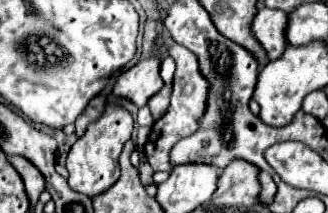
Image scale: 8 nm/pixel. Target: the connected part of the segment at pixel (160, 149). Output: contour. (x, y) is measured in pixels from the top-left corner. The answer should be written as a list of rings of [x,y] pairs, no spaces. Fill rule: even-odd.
[[[171,42],[167,46],[167,54],[177,62],[171,106],[163,118],[155,120],[151,134],[149,134],[149,140],[145,144],[145,156],[147,156],[147,162],[153,166],[153,170],[171,172],[173,166],[169,162],[169,152],[181,138],[187,138],[189,134],[197,132],[199,122],[201,122],[201,114],[205,114],[205,94],[209,94],[209,82],[205,82],[205,78],[201,78],[201,70],[197,66],[197,56],[189,48],[185,48],[177,42]]]

